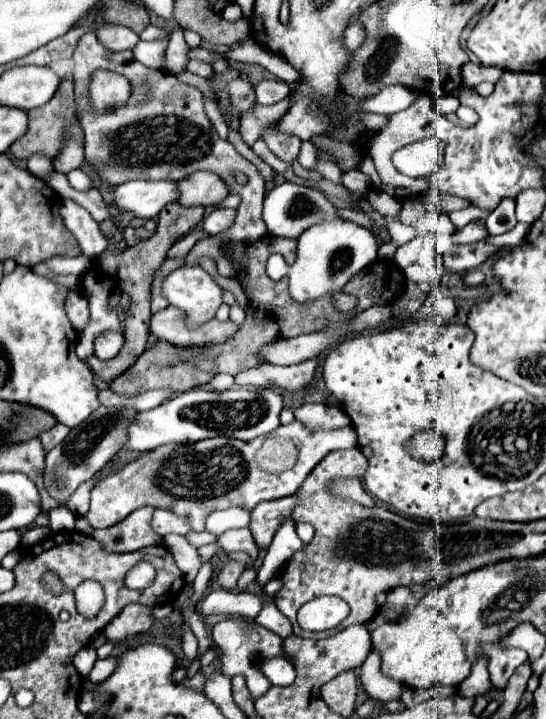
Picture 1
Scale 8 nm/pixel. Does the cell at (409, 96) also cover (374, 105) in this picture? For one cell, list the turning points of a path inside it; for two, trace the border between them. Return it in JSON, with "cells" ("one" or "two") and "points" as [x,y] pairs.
{"cells":"one","points":[[391,105]]}

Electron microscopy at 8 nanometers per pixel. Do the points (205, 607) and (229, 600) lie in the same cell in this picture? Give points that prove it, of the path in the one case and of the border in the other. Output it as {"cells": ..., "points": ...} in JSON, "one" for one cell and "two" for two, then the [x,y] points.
{"cells":"one","points":[[217,601]]}

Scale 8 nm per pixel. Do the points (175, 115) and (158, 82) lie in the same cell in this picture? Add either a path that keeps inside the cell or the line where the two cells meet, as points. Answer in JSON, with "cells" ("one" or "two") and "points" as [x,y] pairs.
{"cells":"one","points":[[172,98]]}

